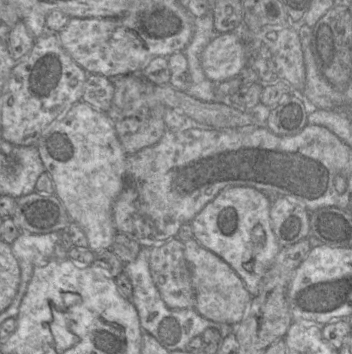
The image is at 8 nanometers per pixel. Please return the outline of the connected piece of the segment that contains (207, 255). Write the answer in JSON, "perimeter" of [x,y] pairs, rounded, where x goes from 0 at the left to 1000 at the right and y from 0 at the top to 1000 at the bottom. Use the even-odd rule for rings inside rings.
{"perimeter":[[[551,672],[523,684],[523,720],[554,819],[551,873],[591,904],[670,924],[696,895],[719,842],[688,788],[636,734]]]}

